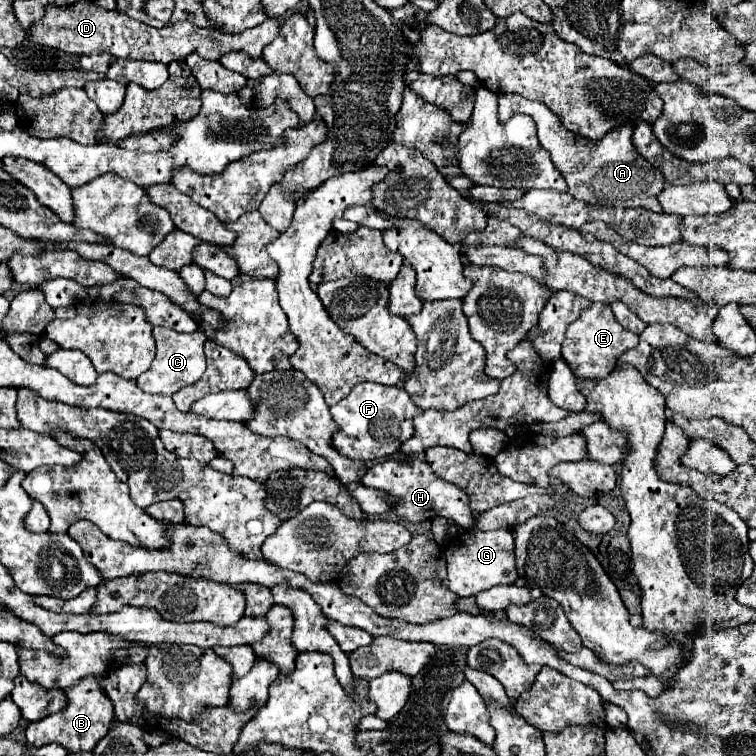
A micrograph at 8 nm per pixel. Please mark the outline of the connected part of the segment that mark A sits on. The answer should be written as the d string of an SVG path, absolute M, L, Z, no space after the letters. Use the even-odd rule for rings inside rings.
M501 94L497 116L499 120L509 120L515 114L529 114L537 124L537 136L541 146L551 154L555 168L563 174L569 186L569 194L577 200L583 200L593 206L621 206L621 208L647 208L653 212L663 212L657 200L657 194L665 188L665 180L661 172L649 164L633 146L633 126L619 126L607 132L599 140L589 140L577 134L571 134L563 128L559 118L549 112L549 108L541 102L527 100L515 94ZM657 180L657 188L655 188Z

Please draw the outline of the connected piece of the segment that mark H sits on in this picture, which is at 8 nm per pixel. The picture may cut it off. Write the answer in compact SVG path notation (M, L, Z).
M415 458L415 460L379 462L373 468L369 468L369 472L363 476L363 484L369 488L385 490L391 496L399 498L395 512L407 522L425 522L425 520L433 520L435 516L443 516L463 528L473 526L475 518L469 510L469 496L461 488L457 488L455 484L441 480L425 460Z

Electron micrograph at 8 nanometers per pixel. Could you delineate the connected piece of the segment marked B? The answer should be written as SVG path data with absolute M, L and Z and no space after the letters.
M87 676L79 684L67 688L65 694L67 694L67 708L39 722L31 722L27 728L27 742L37 748L57 742L67 752L91 752L97 746L97 742L111 730L111 724L115 720L113 702L107 698L103 686L93 676Z

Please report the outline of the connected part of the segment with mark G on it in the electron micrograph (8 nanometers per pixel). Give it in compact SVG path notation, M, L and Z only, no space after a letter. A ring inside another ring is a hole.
M505 528L475 532L475 534L459 534L445 548L447 556L447 578L443 584L453 590L457 596L475 596L483 590L489 590L497 584L515 584L519 578L515 556L513 556L513 534Z

